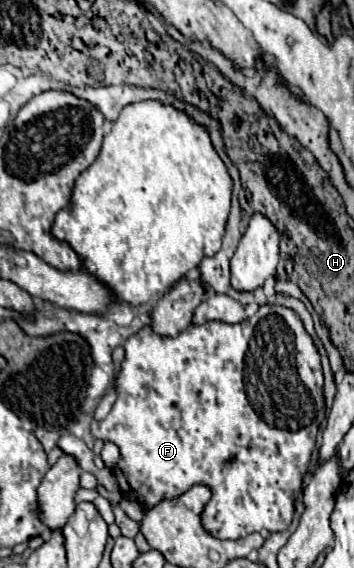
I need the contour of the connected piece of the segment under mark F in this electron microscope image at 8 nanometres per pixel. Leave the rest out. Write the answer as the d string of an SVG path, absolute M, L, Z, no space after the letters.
M264 304L260 306L250 318L236 322L236 324L226 324L218 320L210 320L204 324L190 324L186 330L182 330L174 338L166 338L156 334L150 326L142 328L138 334L130 336L124 344L126 358L122 362L122 370L118 376L118 398L110 410L110 414L98 424L96 420L92 422L92 434L94 438L110 440L120 448L120 462L118 468L114 470L114 476L118 480L120 492L130 498L140 502L146 510L154 508L162 500L172 500L190 490L194 484L206 484L212 492L212 498L208 500L208 524L202 524L202 528L212 534L214 538L228 538L228 540L238 540L248 536L250 532L260 532L260 530L270 530L270 532L280 532L286 530L294 518L296 512L296 500L302 490L302 480L308 472L310 460L312 460L312 450L316 446L316 434L318 426L324 418L324 376L322 376L322 366L320 366L320 354L318 348L312 340L312 336L304 330L302 320L298 314L286 306L274 306L274 304Z

